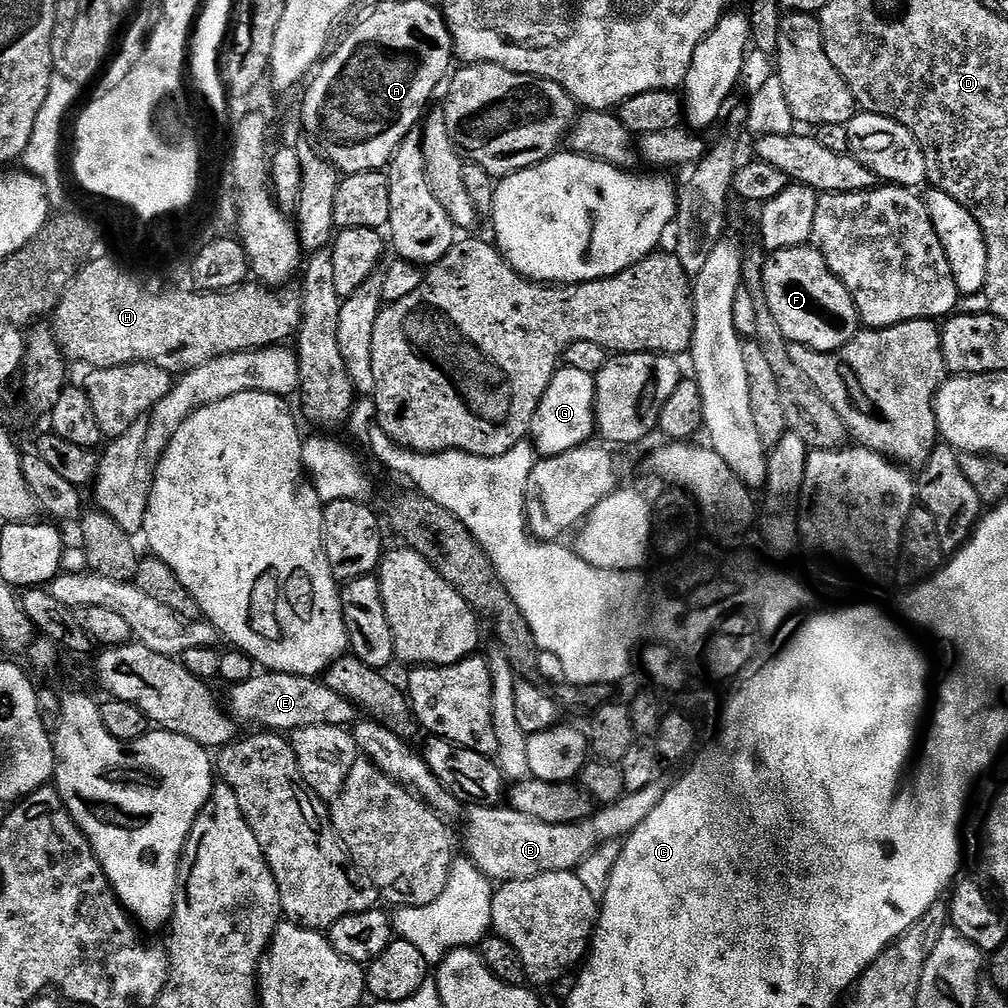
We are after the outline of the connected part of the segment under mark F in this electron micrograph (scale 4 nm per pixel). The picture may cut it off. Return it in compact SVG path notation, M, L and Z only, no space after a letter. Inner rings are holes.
M787 248L771 253L764 262L762 297L781 334L815 352L836 352L861 331L860 315L852 296L835 276L826 258L815 248Z

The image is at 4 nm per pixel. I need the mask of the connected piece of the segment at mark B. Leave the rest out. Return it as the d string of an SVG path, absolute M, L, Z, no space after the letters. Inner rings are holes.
M657 782L646 786L646 790L629 792L612 804L603 805L595 811L587 820L580 820L577 824L547 824L530 820L518 814L508 806L472 806L467 809L464 816L464 848L467 859L471 861L477 871L487 876L493 882L507 882L509 880L525 880L551 872L575 872L580 863L585 860L599 844L605 844L611 840L623 841L631 837L632 833L645 823L650 814L658 806L658 802L664 799L665 785Z

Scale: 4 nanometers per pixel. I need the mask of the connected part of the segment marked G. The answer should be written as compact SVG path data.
M561 367L542 394L540 405L532 418L530 440L535 451L541 457L557 456L571 448L587 445L591 441L588 439L594 436L595 428L594 388L590 377L582 370Z

